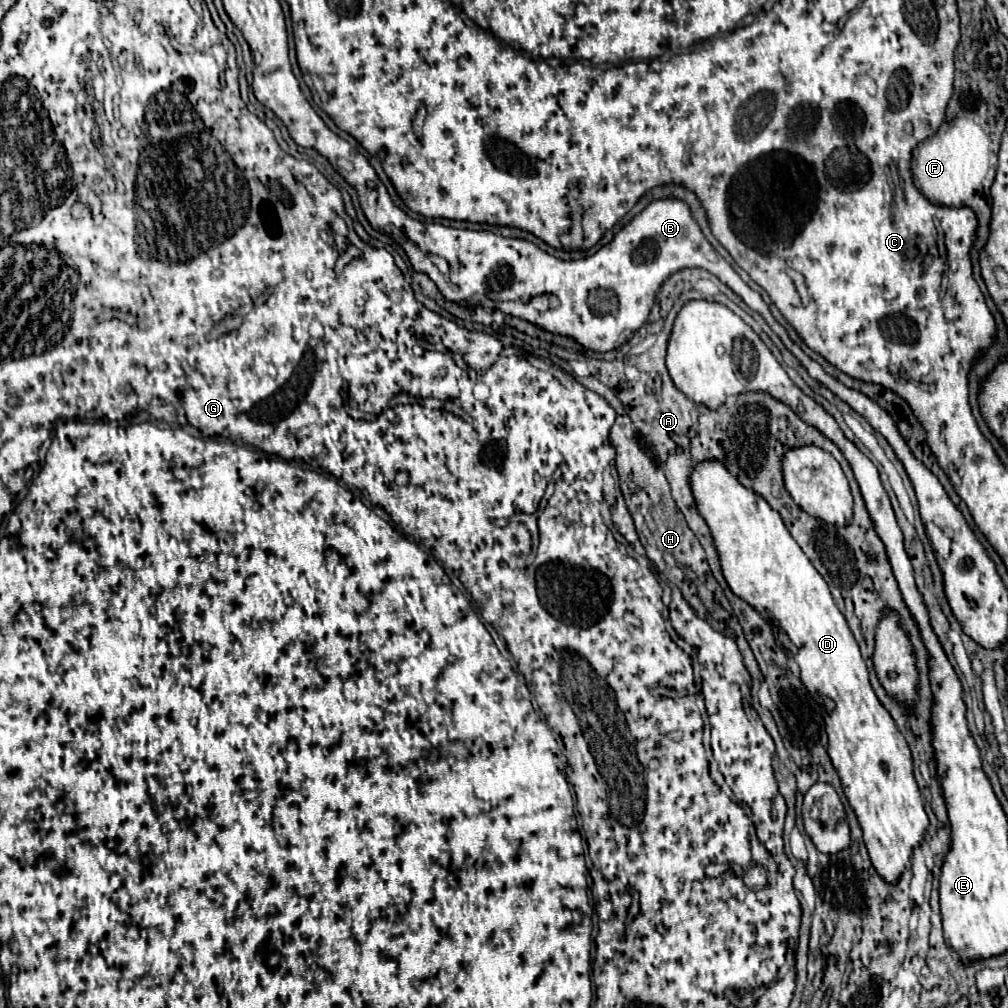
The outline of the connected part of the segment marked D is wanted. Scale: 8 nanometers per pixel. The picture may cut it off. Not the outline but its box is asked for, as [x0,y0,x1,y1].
[691,460,929,884]

